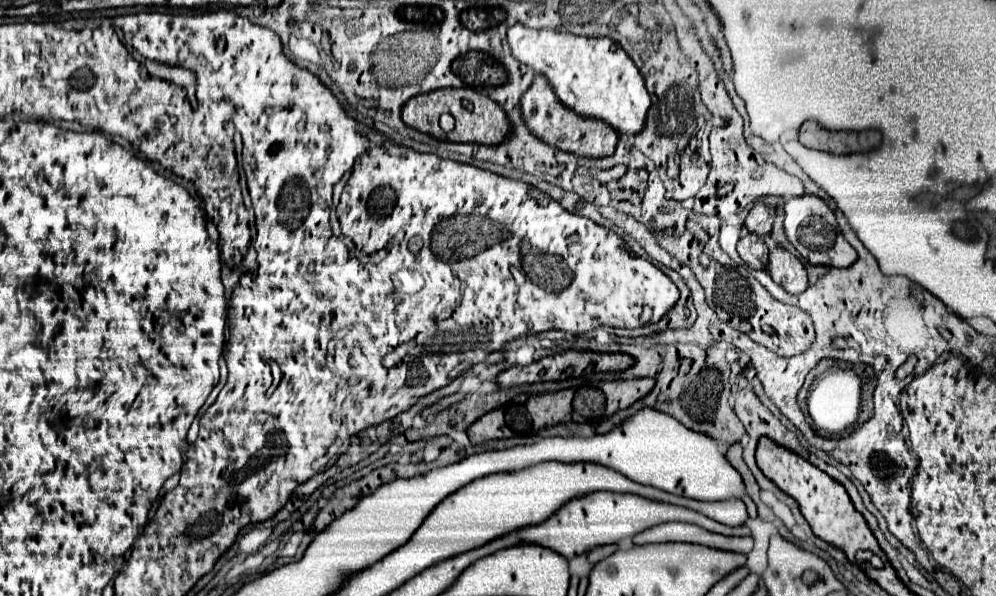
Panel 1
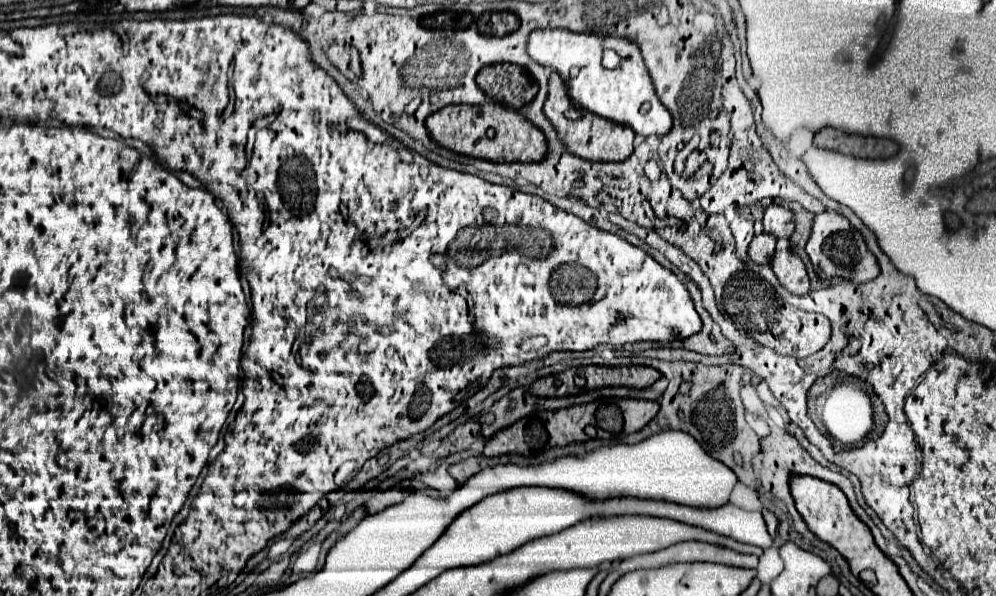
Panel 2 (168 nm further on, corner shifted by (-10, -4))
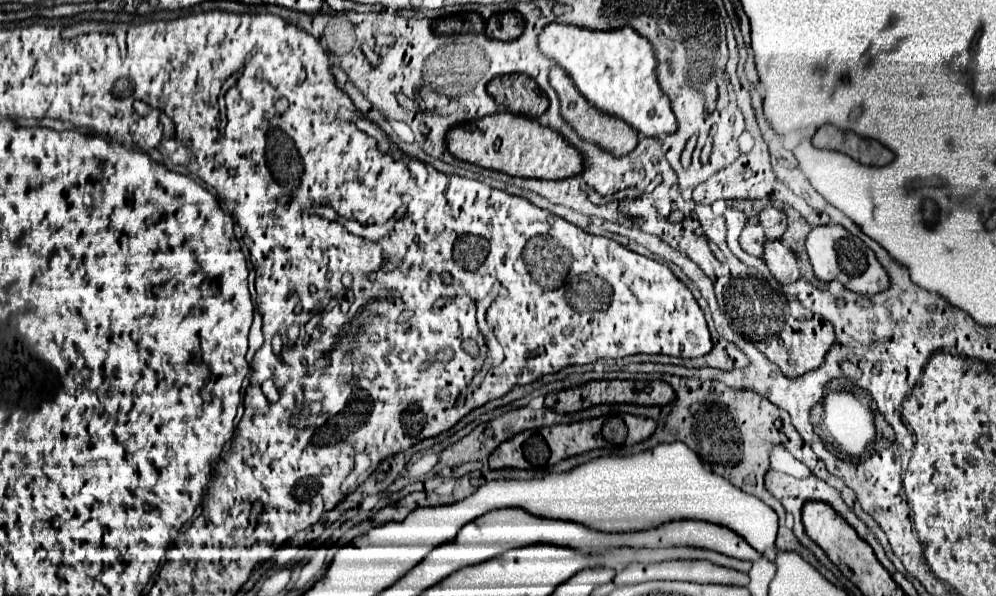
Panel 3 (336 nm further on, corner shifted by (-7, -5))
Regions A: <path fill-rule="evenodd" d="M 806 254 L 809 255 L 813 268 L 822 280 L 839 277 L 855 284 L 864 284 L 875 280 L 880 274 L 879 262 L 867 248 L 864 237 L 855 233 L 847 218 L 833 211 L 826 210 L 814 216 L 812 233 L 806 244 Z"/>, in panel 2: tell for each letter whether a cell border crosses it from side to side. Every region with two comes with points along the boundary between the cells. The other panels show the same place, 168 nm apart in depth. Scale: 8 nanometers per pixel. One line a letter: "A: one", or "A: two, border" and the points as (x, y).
A: one

